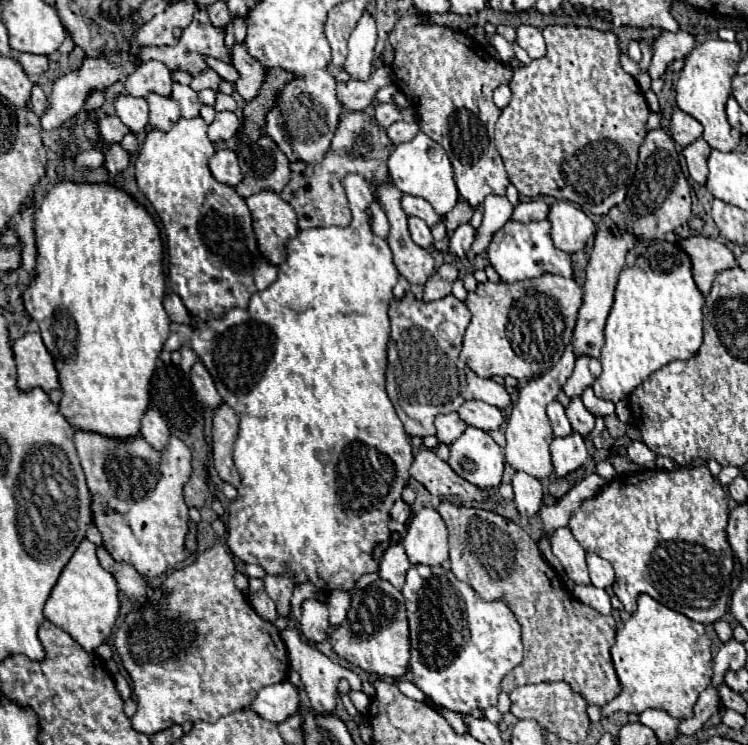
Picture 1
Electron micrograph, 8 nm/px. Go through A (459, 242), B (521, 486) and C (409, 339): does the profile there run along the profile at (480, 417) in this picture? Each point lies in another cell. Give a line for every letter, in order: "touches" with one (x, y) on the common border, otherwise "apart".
A: apart
B: apart
C: touches (480, 400)

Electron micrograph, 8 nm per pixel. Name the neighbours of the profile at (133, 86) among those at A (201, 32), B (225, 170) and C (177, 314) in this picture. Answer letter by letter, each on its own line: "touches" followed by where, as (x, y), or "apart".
A: touches (160, 62)
B: apart
C: apart

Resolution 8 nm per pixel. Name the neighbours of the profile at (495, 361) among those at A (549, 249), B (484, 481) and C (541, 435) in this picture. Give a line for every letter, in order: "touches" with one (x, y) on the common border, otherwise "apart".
A: touches (538, 277)
B: apart
C: touches (551, 368)

